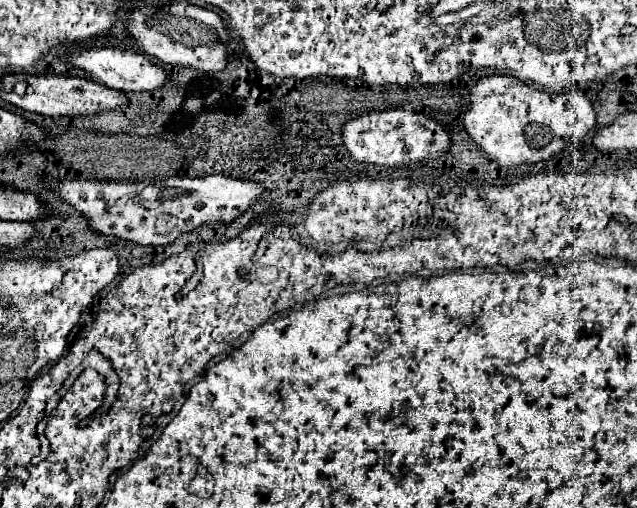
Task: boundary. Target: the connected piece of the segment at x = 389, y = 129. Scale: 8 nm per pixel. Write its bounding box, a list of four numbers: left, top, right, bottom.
[342,109,450,167]

